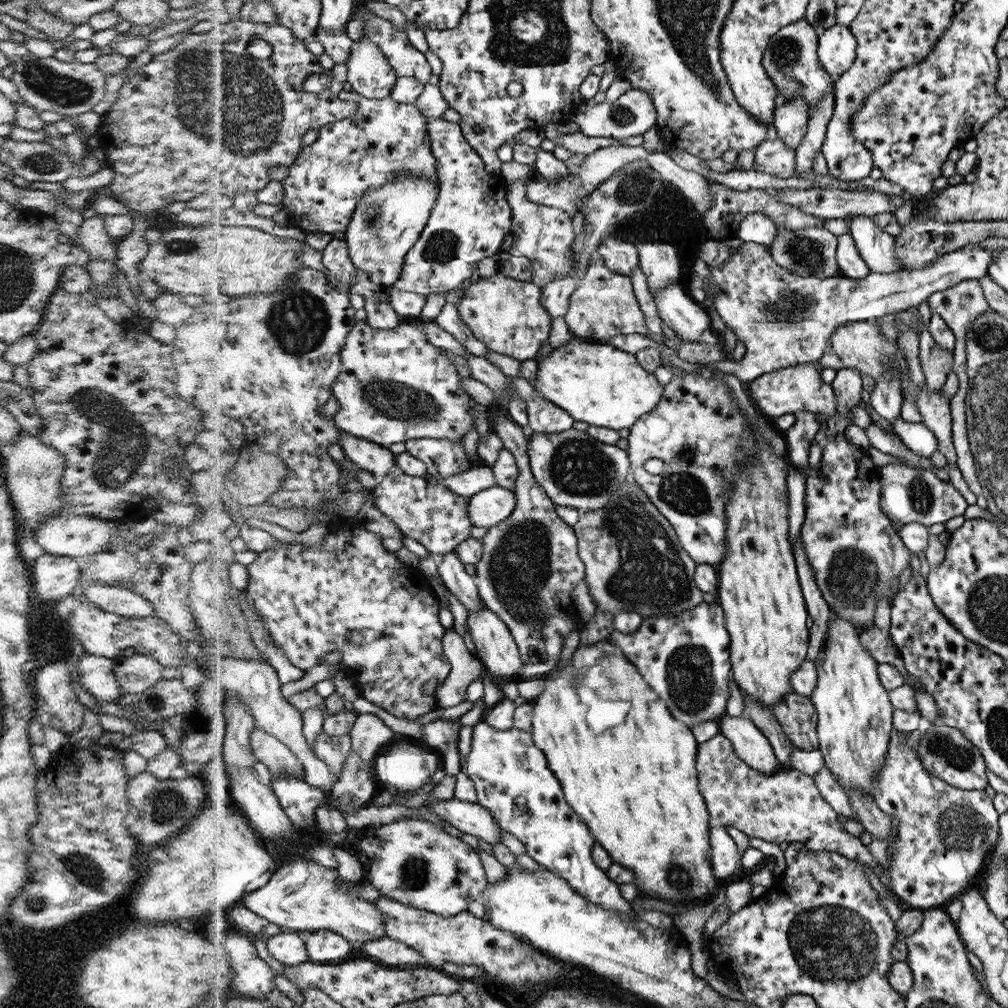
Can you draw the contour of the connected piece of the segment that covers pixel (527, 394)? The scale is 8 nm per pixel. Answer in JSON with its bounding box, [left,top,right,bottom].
[512,377,576,434]

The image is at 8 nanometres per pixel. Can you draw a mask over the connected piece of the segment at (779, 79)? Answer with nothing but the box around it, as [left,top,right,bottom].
[762,18,834,116]

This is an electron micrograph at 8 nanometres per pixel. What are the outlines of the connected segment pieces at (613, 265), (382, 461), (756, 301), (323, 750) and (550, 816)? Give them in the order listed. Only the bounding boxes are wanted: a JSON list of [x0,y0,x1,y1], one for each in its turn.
[[595,236,639,277],[339,432,397,476],[704,242,994,385],[315,731,353,777],[460,720,638,918]]

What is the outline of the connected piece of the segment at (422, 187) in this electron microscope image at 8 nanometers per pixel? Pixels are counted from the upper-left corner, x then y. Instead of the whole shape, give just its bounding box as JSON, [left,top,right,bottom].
[346,173,441,287]

